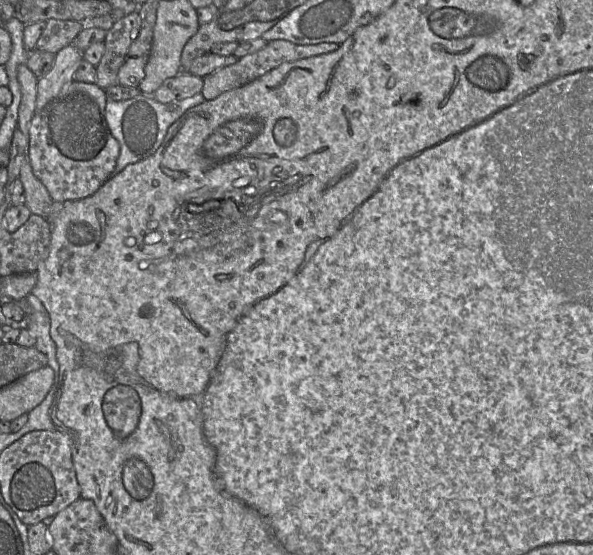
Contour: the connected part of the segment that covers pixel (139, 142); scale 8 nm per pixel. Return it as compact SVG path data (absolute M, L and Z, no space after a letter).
M201 92L190 98L169 103L160 103L153 95L143 94L124 101L107 100L105 118L112 135L120 145L120 154L112 175L118 174L129 164L153 155L163 142L168 128L189 108L204 101Z

